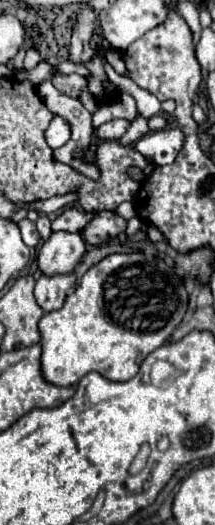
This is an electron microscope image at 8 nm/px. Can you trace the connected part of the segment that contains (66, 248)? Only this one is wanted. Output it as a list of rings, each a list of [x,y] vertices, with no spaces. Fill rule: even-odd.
[[[53,232],[39,248],[37,264],[45,276],[73,272],[85,252],[85,240],[79,232]]]

